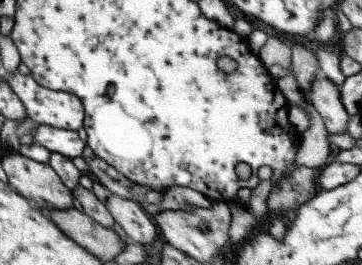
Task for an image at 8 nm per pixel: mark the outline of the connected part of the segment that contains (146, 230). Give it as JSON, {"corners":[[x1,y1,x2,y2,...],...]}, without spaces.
{"corners":[[108,193,106,207,112,219,126,231,128,241,150,245,158,237,158,231,156,231,158,225,154,223,150,211,144,205,138,205,134,201,126,201,122,197]]}

